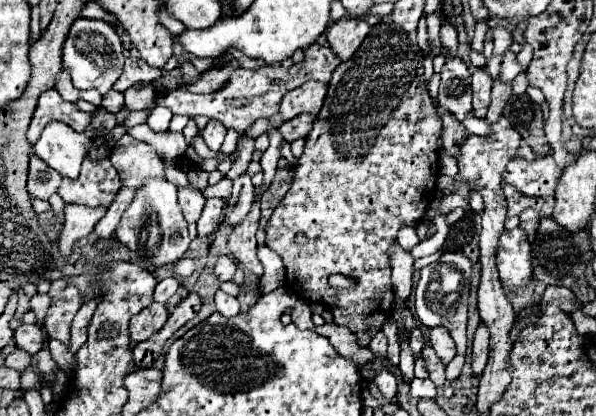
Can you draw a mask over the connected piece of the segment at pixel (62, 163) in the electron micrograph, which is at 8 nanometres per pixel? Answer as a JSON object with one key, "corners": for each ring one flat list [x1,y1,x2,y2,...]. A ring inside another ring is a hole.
{"corners":[[50,121,34,145,34,155,56,169,60,175,78,177,82,157,90,151,92,139,70,129,62,121]]}

